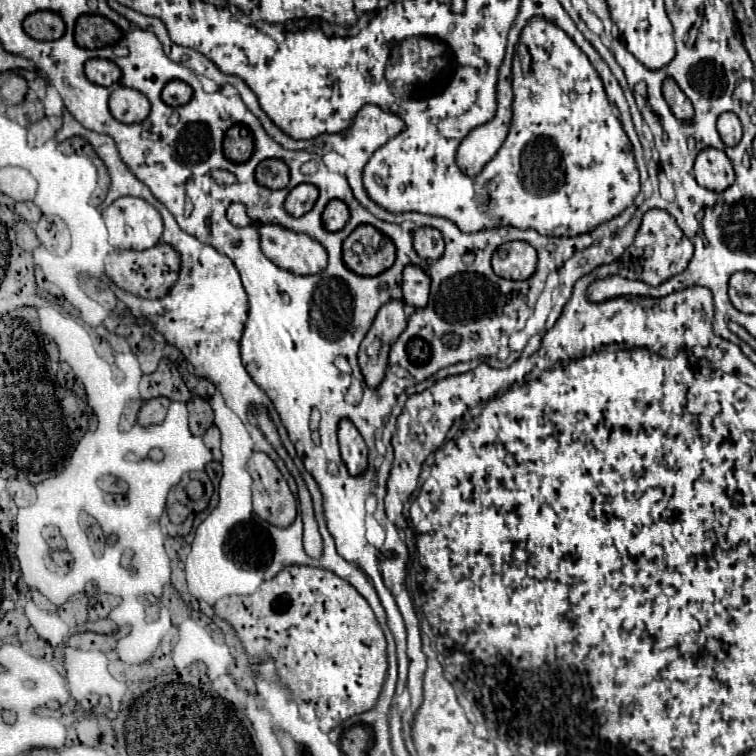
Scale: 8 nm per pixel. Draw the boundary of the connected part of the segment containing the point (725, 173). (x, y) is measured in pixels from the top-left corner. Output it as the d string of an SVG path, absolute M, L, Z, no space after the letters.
M707 146L695 158L695 178L699 186L721 192L735 182L731 160L723 150Z

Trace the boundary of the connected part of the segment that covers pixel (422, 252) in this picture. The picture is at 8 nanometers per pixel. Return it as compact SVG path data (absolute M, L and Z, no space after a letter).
M423 226L413 232L413 246L421 258L437 260L443 254L445 242L443 242L443 236L439 230Z

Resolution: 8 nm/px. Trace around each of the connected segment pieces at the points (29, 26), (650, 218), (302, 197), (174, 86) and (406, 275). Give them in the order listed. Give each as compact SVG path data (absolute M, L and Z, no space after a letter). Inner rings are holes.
M35 12L23 22L25 32L35 40L59 40L65 34L65 22L55 12Z
M653 208L653 210L645 212L633 244L625 250L621 260L617 260L617 262L623 262L623 266L619 266L617 262L603 264L603 266L597 268L597 278L605 278L609 274L617 274L619 272L619 276L623 276L623 278L643 280L643 282L647 282L651 286L659 286L665 280L669 280L671 276L681 274L687 268L693 252L694 246L691 244L691 240L685 238L685 234L677 226L675 218L667 210ZM631 250L635 250L635 252L631 252ZM635 256L643 256L643 258L635 258Z
M299 184L299 186L295 186L295 188L287 194L285 210L287 210L291 216L299 218L299 216L307 214L307 212L313 208L313 204L317 202L317 196L319 196L317 186L313 186L313 184Z
M171 80L165 88L163 88L163 102L169 106L181 106L187 104L191 100L191 86L183 80Z
M415 264L407 266L403 270L403 302L415 308L423 308L429 300L429 284L431 278L423 268Z

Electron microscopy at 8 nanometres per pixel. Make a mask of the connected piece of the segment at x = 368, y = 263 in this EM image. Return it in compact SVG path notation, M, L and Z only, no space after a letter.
M361 224L343 242L343 260L361 276L377 276L393 266L395 244L375 226Z

